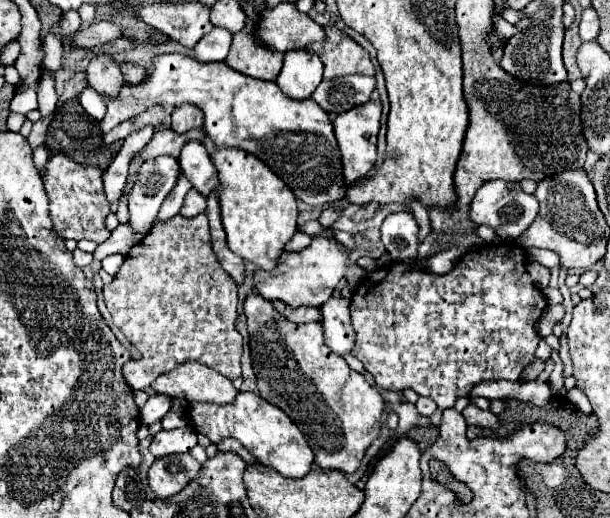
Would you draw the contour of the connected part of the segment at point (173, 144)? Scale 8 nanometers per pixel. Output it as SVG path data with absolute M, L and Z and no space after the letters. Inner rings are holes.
M161 128L155 132L153 140L149 142L149 146L145 146L145 150L141 150L135 160L147 160L147 158L157 158L157 156L179 156L181 146L187 142L185 134L177 134L171 128Z

